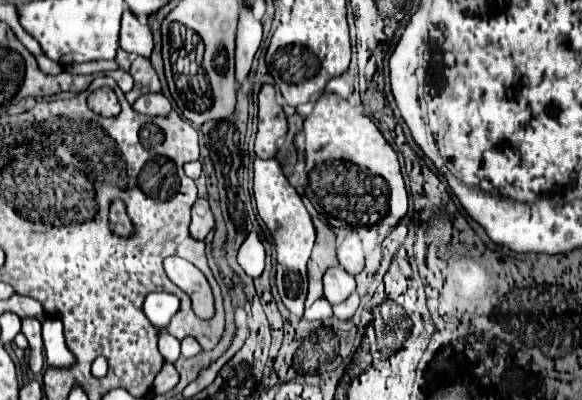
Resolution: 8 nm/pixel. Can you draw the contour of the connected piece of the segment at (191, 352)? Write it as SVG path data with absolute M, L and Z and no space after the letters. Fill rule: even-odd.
M184 338L180 344L182 344L182 356L184 356L184 358L196 356L196 354L202 350L200 344L198 344L194 338Z

